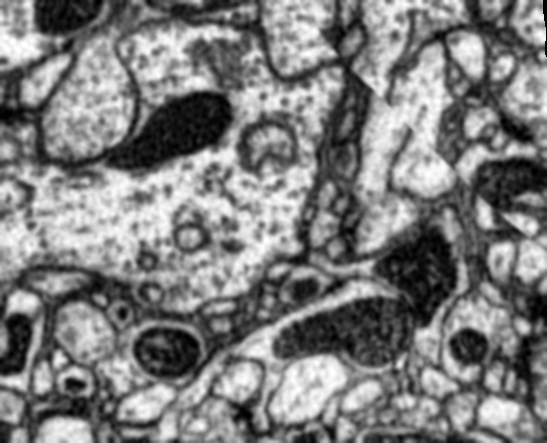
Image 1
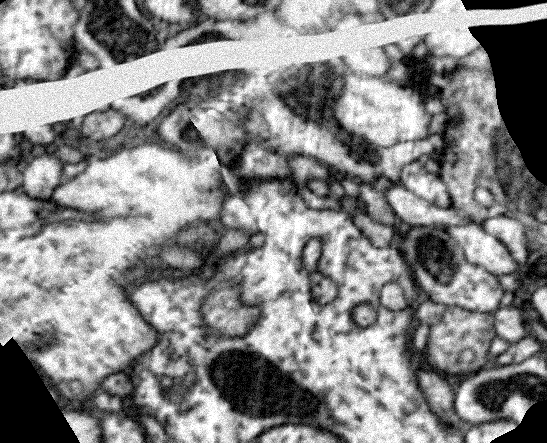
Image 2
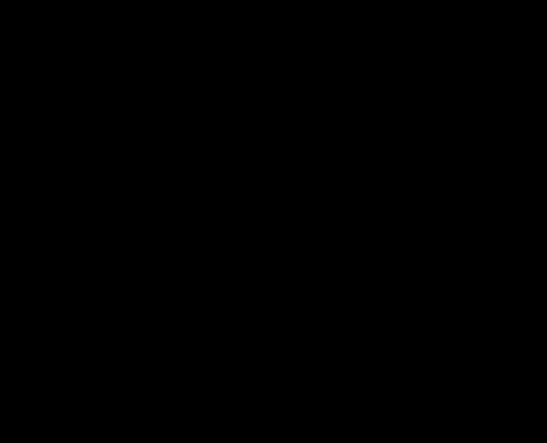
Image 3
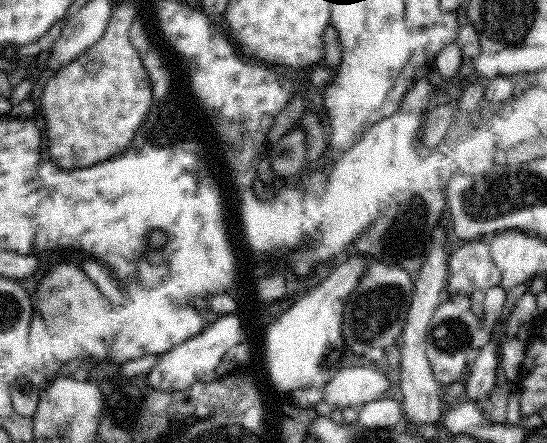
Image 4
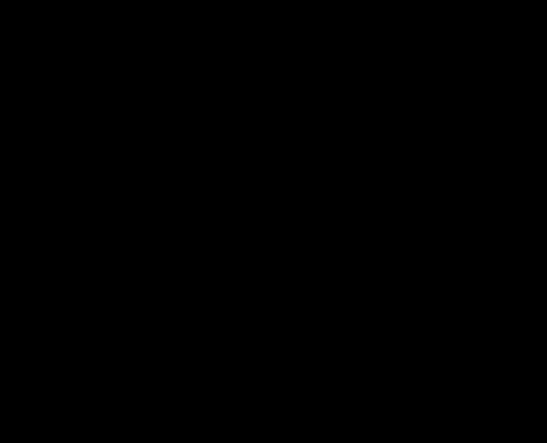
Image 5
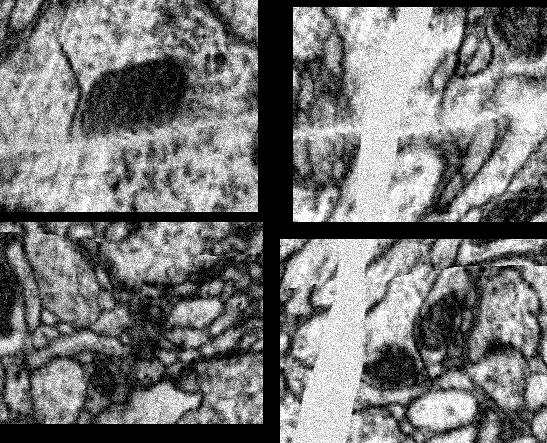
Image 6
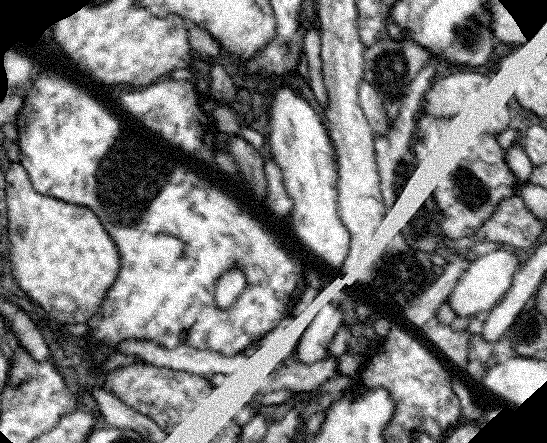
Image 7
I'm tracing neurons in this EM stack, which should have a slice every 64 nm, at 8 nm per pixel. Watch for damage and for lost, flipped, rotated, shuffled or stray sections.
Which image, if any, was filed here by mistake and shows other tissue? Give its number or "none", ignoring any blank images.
none

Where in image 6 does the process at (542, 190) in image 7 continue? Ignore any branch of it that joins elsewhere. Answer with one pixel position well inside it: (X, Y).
(543, 387)

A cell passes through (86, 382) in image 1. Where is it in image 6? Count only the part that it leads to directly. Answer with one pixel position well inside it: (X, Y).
(44, 335)

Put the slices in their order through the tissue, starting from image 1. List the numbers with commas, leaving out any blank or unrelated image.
1, 2, 4, 6, 7

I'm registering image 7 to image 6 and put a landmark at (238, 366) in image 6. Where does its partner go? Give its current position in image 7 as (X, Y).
(389, 351)

